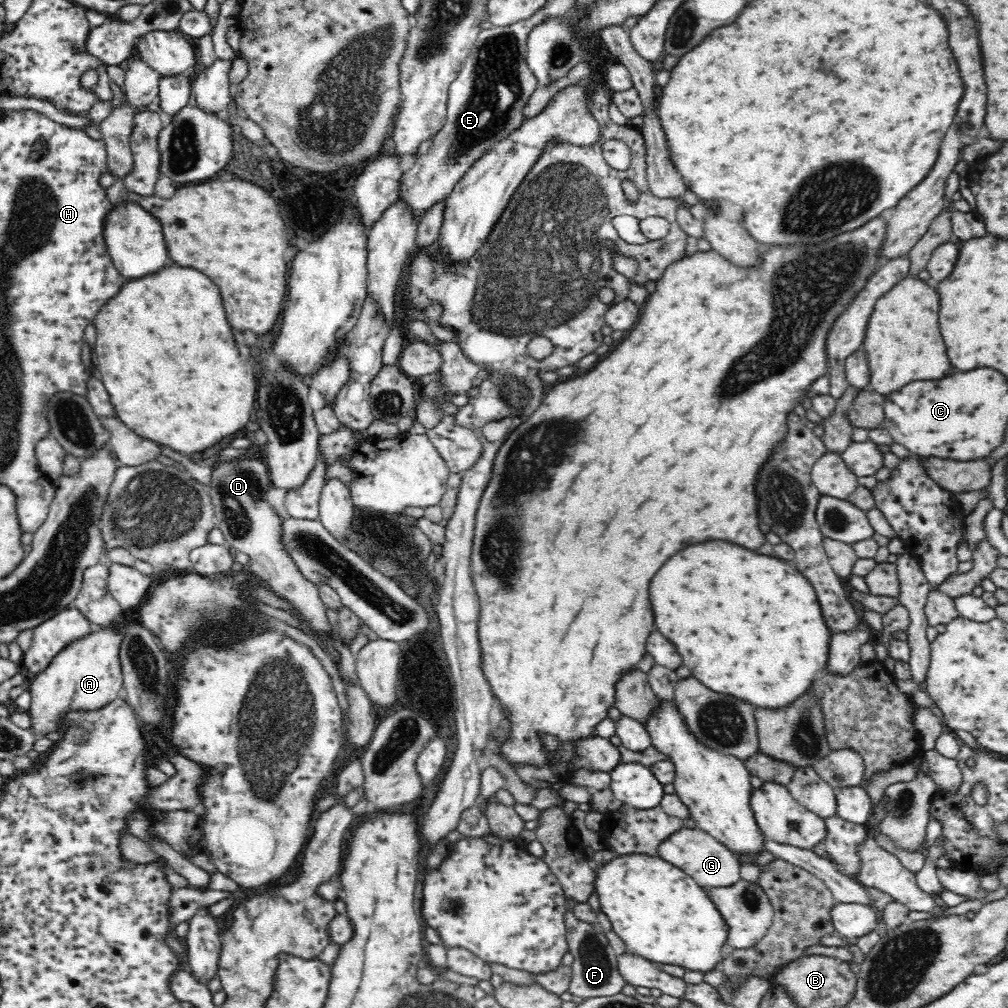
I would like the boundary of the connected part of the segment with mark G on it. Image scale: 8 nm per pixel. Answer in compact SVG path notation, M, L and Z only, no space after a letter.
M684 827L682 830L671 834L660 843L657 856L686 874L690 874L701 887L727 887L741 879L741 865L738 863L737 855L718 839L700 828L689 829Z

